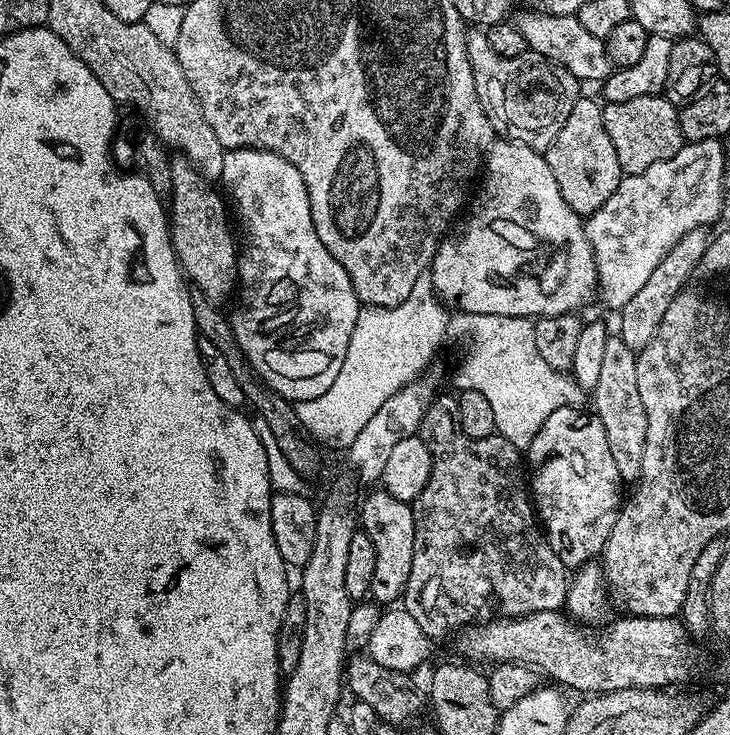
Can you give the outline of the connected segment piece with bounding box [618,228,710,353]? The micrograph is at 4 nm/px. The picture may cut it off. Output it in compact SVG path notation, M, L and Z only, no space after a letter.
M695 228L682 234L682 238L674 242L666 258L662 258L662 262L654 266L654 271L650 273L650 278L646 278L642 290L638 290L638 294L634 294L634 298L630 298L630 302L626 302L626 306L619 309L618 335L622 338L622 342L626 342L626 346L632 348L633 352L640 352L646 346L646 342L654 338L654 330L658 330L658 322L662 322L662 317L670 307L670 302L674 302L676 295L685 291L687 284L684 283L691 278L692 271L695 273L699 269L700 259L706 254L709 243L709 233L703 228Z

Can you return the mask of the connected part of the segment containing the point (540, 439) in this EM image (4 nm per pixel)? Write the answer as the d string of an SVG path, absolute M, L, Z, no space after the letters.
M569 406L554 410L554 414L542 422L538 434L534 434L526 446L529 462L540 464L536 473L530 476L530 496L534 501L534 511L548 538L548 545L568 570L595 561L603 553L622 503L617 453L606 438L606 426L602 426L602 422L591 411L583 412L582 409L580 406Z

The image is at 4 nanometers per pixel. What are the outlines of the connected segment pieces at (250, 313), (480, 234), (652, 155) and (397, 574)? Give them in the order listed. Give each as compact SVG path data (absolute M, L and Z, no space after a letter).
M230 148L224 154L219 183L224 184L223 191L235 215L237 212L244 223L245 244L243 240L238 256L240 305L230 312L234 338L259 379L285 399L295 402L318 398L318 394L326 394L334 386L350 336L356 334L354 322L358 322L362 305L354 294L354 286L350 286L350 274L322 246L322 238L314 230L310 198L298 166L290 166L286 158L265 148Z
M500 138L489 148L486 157L486 167L482 172L482 179L479 181L480 193L471 201L466 215L449 231L448 235L441 240L440 245L436 247L436 253L430 265L430 275L432 285L440 298L440 303L449 309L470 314L498 314L499 316L527 316L529 318L539 318L542 316L557 316L567 312L576 314L581 310L583 304L588 304L594 300L594 293L598 288L596 278L596 263L592 247L588 241L588 235L584 229L585 221L569 206L566 198L562 198L562 190L558 190L558 182L554 178L554 170L550 170L545 153L543 151L531 148L521 144L519 140L511 138Z
M664 95L630 98L630 102L605 103L604 125L606 134L610 134L610 142L614 142L614 154L618 154L618 166L624 176L642 174L642 170L654 166L654 162L662 162L666 158L674 158L686 141L680 129L680 113L677 105L672 104Z
M377 490L364 500L364 505L358 508L359 527L374 542L374 578L370 582L370 596L381 606L392 606L404 595L404 587L410 578L410 562L414 562L414 514L409 501L394 498L389 492Z

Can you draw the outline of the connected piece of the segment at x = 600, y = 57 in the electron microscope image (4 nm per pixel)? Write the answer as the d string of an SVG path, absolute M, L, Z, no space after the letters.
M547 10L524 12L518 17L518 23L522 30L522 38L526 38L531 51L542 54L563 68L568 68L570 74L574 74L577 80L603 82L614 71L604 49L604 42L594 38L594 34L590 34L590 30L586 30L586 26L582 26L582 22L577 16L554 16Z

